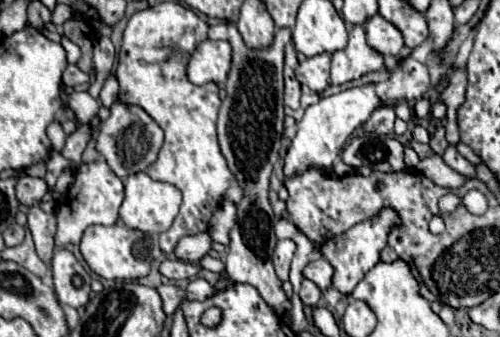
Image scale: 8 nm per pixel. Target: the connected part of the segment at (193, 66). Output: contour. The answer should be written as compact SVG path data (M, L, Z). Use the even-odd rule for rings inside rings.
M203 40L189 56L187 78L193 84L225 82L231 66L231 46L221 40Z

